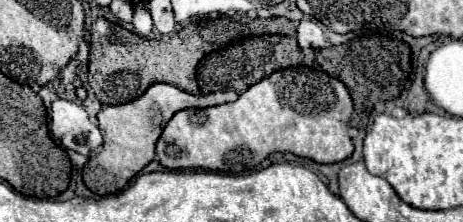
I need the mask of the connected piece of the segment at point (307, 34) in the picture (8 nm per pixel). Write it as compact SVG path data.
M304 17L298 25L298 45L302 49L312 47L312 49L320 49L320 47L328 47L328 39L324 37L324 31L320 27L320 21L316 21L314 17Z

